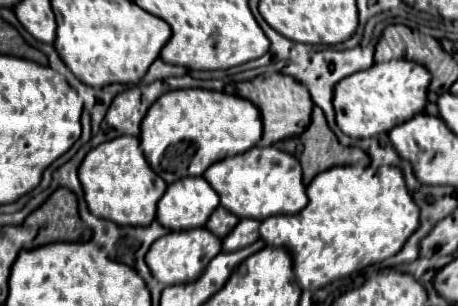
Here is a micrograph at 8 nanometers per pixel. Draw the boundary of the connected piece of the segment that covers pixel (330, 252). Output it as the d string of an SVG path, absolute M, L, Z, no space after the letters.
M331 167L319 173L307 187L309 203L295 215L273 215L261 223L261 239L267 245L287 247L293 255L293 269L301 289L321 289L331 281L351 275L373 263L381 263L387 257L401 251L411 233L419 227L419 207L405 187L405 177L399 167Z

